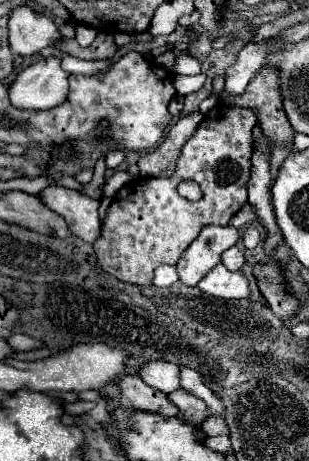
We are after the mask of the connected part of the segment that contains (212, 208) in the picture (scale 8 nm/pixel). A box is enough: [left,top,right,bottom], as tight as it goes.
[94,105,256,285]

